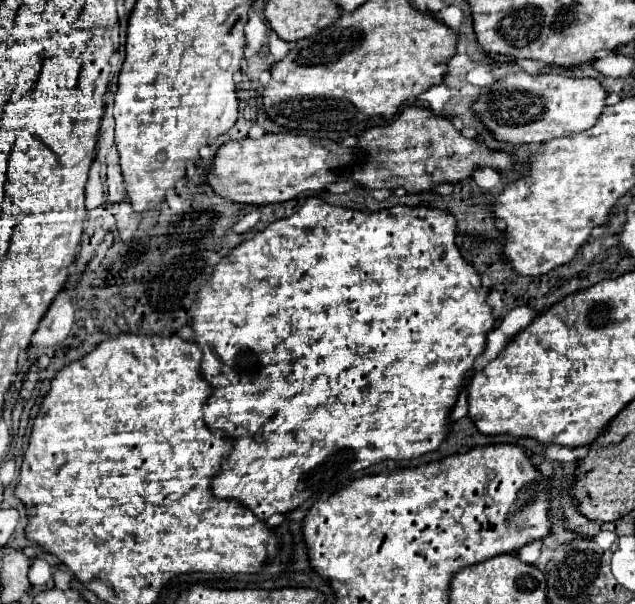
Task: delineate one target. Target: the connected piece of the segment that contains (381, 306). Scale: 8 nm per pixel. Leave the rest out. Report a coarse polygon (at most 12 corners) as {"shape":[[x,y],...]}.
{"shape":[[306,197],[200,287],[258,519],[448,437],[496,317],[432,207]]}

